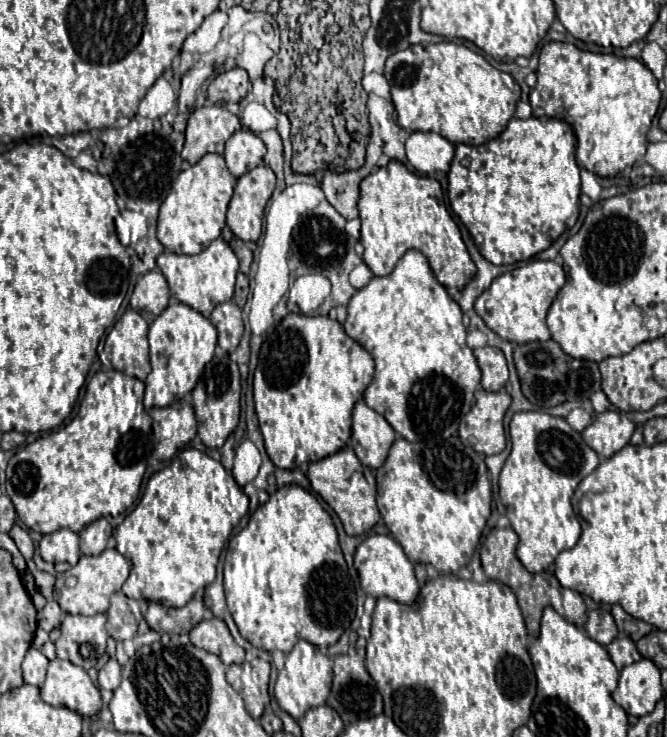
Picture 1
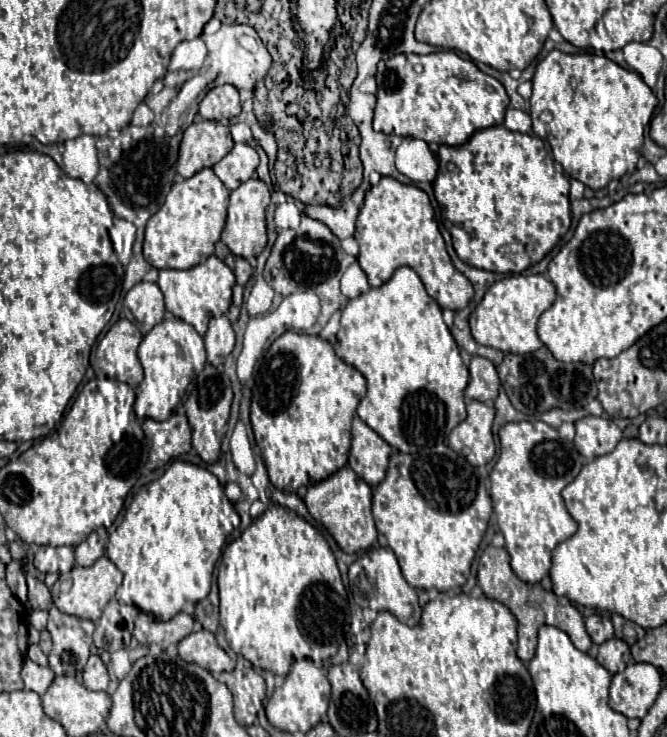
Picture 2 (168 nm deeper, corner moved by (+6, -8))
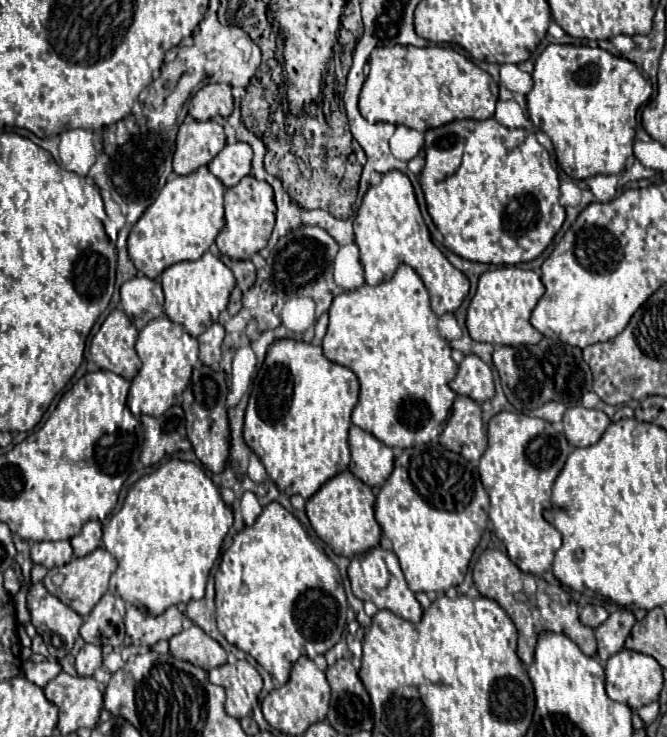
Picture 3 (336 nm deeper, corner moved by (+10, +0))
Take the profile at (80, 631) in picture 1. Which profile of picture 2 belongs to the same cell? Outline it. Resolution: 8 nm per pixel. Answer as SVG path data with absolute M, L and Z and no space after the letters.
M50 608L48 632L52 636L52 650L48 654L48 666L54 674L76 676L84 670L90 658L94 624L76 616L68 616L58 608Z

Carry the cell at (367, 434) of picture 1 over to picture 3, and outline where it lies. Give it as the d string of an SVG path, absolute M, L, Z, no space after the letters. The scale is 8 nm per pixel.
M358 426L350 428L350 472L366 486L380 488L394 468L394 452Z

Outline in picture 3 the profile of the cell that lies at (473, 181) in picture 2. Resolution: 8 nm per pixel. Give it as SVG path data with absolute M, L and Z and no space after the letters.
M488 118L488 120L454 120L450 124L440 126L440 128L430 128L424 134L424 168L420 172L420 186L422 186L424 198L426 198L428 214L432 216L434 226L444 236L444 246L448 250L452 250L454 254L458 254L458 256L462 256L466 260L472 260L472 262L484 262L484 264L520 264L520 262L530 262L530 260L538 258L548 248L548 244L552 242L554 234L560 230L560 226L562 226L562 222L566 218L566 212L564 212L564 208L558 202L558 198L560 198L560 182L558 182L556 170L552 168L548 150L536 140L534 132L524 130L524 128L514 128L514 130L512 128L504 128L494 118Z

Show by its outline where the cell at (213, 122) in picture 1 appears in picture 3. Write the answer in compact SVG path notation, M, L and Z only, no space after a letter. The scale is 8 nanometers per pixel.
M186 118L178 130L176 150L174 150L174 172L184 176L200 166L206 166L222 148L226 146L224 128L214 122L198 122Z

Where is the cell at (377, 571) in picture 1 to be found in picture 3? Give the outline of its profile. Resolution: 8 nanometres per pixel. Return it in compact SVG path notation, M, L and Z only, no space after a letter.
M376 546L376 548L364 552L362 556L356 556L352 560L348 576L350 576L352 592L354 592L356 598L370 600L380 610L390 610L390 612L394 612L396 616L400 616L404 620L410 620L410 622L422 620L422 606L416 600L414 592L408 588L408 584L404 580L404 574L400 570L398 558L396 558L394 552L388 552L388 550L380 548L380 546Z

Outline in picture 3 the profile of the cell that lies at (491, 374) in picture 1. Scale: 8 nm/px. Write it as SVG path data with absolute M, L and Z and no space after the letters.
M468 354L460 362L458 374L450 382L450 388L460 396L472 398L474 402L486 402L486 400L490 400L494 396L492 370L478 356Z

